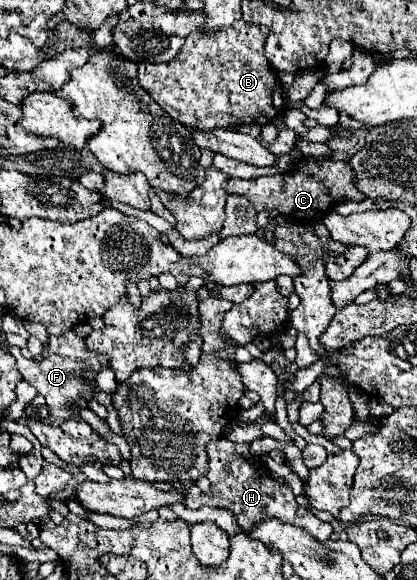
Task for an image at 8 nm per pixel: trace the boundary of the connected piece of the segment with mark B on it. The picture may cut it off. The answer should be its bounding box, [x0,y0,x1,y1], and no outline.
[137,21,287,129]

